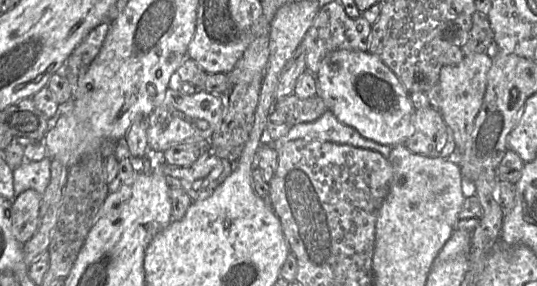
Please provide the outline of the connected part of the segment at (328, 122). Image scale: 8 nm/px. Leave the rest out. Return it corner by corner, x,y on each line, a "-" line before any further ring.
328,110
313,122
301,122
293,125
285,136
276,141
265,141
277,147
298,139
351,145
353,147
377,151
386,158
389,157
392,150
392,146
383,145
363,137
357,130
339,121

